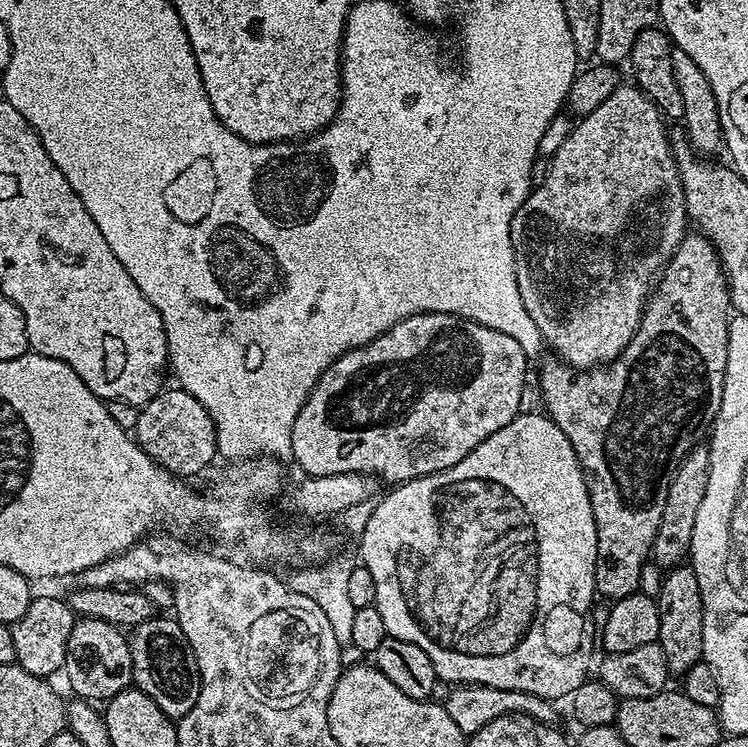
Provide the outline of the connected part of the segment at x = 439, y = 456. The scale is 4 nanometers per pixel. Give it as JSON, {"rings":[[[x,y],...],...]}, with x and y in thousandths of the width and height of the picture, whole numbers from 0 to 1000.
{"rings":[[[571,418],[543,426],[495,459],[485,461],[481,466],[469,466],[428,502],[420,522],[409,533],[404,549],[398,549],[398,560],[393,560],[389,614],[396,616],[397,624],[404,629],[402,633],[414,637],[481,632],[501,639],[513,648],[516,645],[519,651],[540,648],[545,643],[596,629],[618,618],[618,613],[623,613],[623,608],[628,608],[644,590],[655,586],[660,576],[671,576],[676,565],[695,556],[698,550],[695,539],[701,535],[701,513],[706,509],[706,487],[709,479],[701,473],[698,463],[693,463],[693,458],[682,452],[682,447],[671,447],[655,436],[644,436],[632,428],[619,428],[616,423],[603,423],[590,418]]]}

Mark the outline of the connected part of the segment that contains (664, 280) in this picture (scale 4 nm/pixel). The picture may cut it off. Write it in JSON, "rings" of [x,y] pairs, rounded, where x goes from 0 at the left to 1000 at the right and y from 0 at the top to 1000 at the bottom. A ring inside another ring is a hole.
{"rings":[[[940,313],[916,315],[913,324],[904,331],[904,339],[893,347],[893,353],[880,375],[880,384],[866,398],[866,407],[856,427],[848,452],[832,469],[825,482],[811,490],[771,495],[747,479],[737,479],[722,493],[722,530],[727,534],[726,550],[762,586],[762,597],[767,597],[767,608],[773,608],[773,618],[778,624],[778,635],[783,640],[783,656],[789,661],[789,677],[794,683],[797,708],[799,710],[799,747],[797,748],[797,790],[809,805],[822,806],[833,798],[854,788],[854,768],[861,755],[868,754],[874,715],[880,710],[880,699],[885,693],[885,683],[890,677],[890,661],[896,645],[901,640],[910,616],[918,605],[925,604],[936,582],[951,574],[965,538],[965,517],[971,506],[971,474],[973,473],[973,431],[976,427],[976,406],[973,378],[963,353],[956,328]]]}

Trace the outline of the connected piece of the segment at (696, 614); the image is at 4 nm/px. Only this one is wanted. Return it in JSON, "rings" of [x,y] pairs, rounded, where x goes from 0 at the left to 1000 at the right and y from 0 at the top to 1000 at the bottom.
{"rings":[[[916,752],[894,760],[886,767],[884,793],[880,799],[882,811],[882,854],[885,876],[890,876],[890,892],[900,906],[909,908],[922,892],[941,882],[939,870],[939,795],[933,790],[933,774],[924,754]]]}

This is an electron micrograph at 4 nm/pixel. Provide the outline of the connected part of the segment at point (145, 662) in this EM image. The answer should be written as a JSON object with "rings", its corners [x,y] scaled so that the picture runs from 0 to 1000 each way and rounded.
{"rings":[[[205,827],[180,837],[174,846],[176,863],[176,908],[180,920],[206,934],[223,959],[239,961],[250,956],[265,940],[267,928],[267,898],[249,849],[243,849],[241,834],[233,827]]]}

